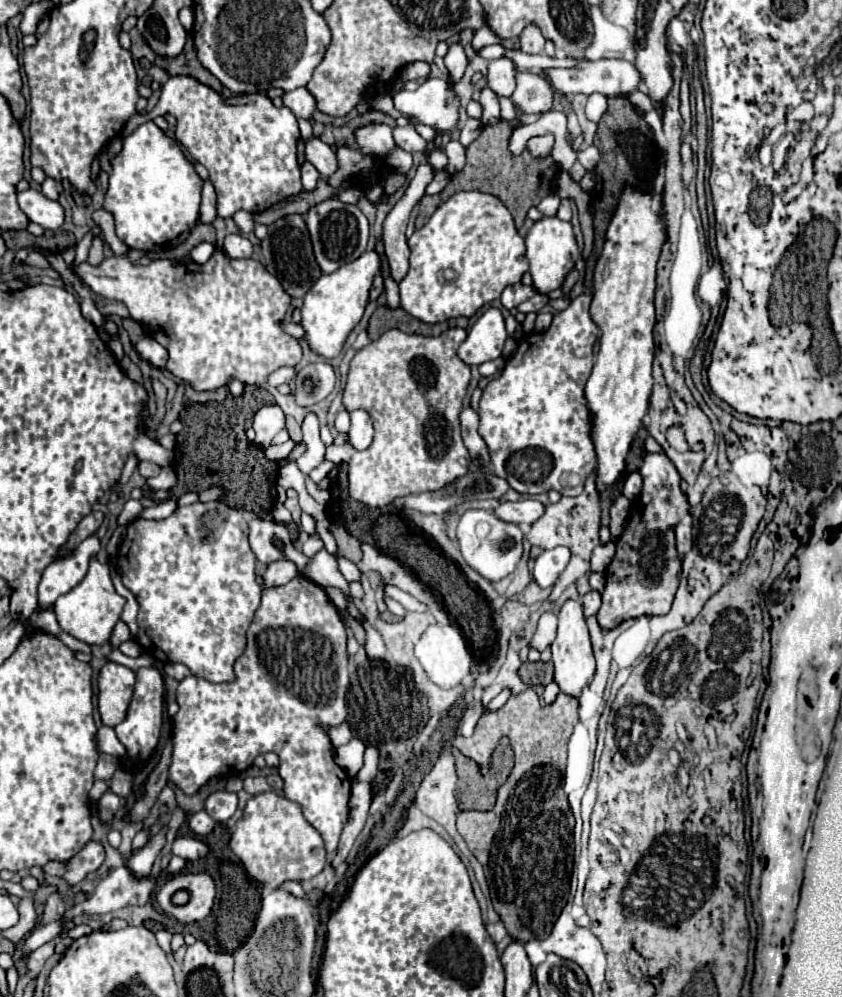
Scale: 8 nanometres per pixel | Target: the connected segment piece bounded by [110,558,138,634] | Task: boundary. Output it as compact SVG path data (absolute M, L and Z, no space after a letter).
M112 558L112 568L110 568L110 570L112 570L112 582L114 582L114 586L116 586L116 592L118 592L120 596L126 598L126 606L124 606L124 612L122 612L122 620L128 624L130 634L138 634L138 624L136 624L138 602L136 602L134 594L122 586L122 582L120 582L120 574L118 574L116 564L114 564L114 558Z

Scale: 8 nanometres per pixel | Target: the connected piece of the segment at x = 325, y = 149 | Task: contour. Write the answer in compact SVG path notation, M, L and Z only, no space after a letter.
M313 137L306 143L305 158L322 176L330 176L336 170L336 154L319 138Z

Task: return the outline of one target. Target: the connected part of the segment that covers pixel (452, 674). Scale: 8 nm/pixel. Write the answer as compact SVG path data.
M432 624L432 626L428 626L424 630L424 634L420 636L418 644L416 644L416 658L420 660L428 678L442 688L458 686L468 676L472 660L474 660L468 646L466 646L466 640L464 640L460 628L452 626L452 624L446 624L446 626Z

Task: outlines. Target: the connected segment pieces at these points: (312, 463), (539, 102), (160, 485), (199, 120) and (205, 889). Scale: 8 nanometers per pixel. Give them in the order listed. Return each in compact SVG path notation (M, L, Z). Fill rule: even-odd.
M314 412L306 414L302 428L306 428L306 454L300 460L296 460L296 464L306 474L324 461L325 445L320 438L320 422Z
M518 72L516 76L516 90L510 96L510 100L516 104L516 108L522 114L540 114L550 112L554 102L554 88L548 84L548 80L540 74L530 72Z
M171 467L162 468L160 474L157 477L151 478L151 483L149 484L149 479L147 480L147 485L151 486L151 489L167 489L170 490L177 483L177 477L174 470Z
M172 76L162 86L162 96L149 113L134 114L125 124L122 137L156 116L176 116L176 140L204 164L218 194L218 216L228 218L238 210L264 212L270 206L296 196L302 190L296 144L298 120L286 106L276 108L264 94L244 96L242 104L228 104L212 88L190 76Z
M178 874L158 890L154 900L161 913L172 916L181 924L190 924L210 914L214 896L214 880L208 874ZM176 890L188 890L190 900L187 904L177 906L170 902L170 896L173 896Z

